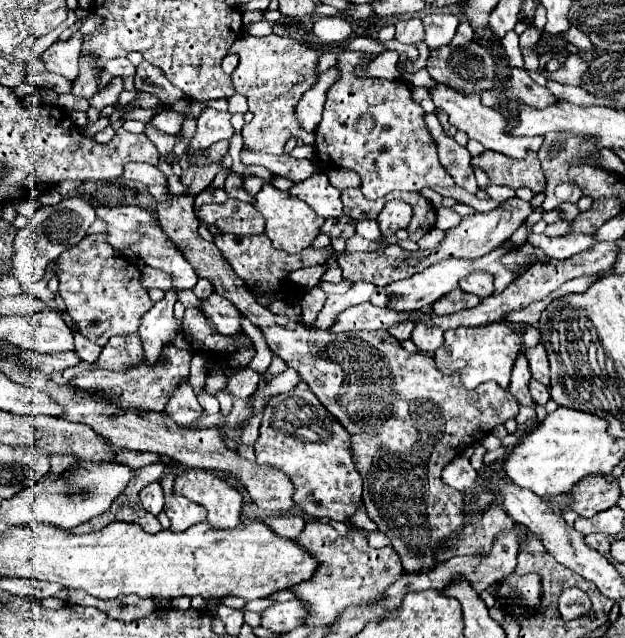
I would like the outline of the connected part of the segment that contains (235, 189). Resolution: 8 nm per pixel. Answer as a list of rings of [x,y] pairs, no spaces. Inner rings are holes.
[[[230,172],[228,178],[226,178],[226,184],[224,184],[224,190],[226,190],[228,198],[238,198],[238,200],[244,200],[244,202],[252,202],[252,196],[246,194],[244,188],[242,188],[242,182],[240,182],[242,178],[244,178],[242,174],[238,176],[238,174]]]

